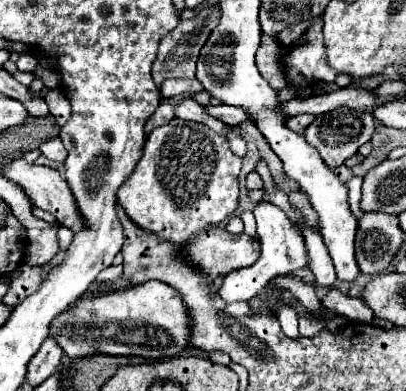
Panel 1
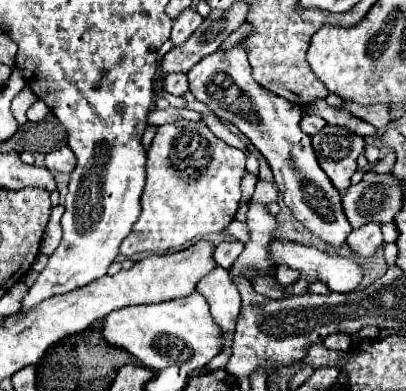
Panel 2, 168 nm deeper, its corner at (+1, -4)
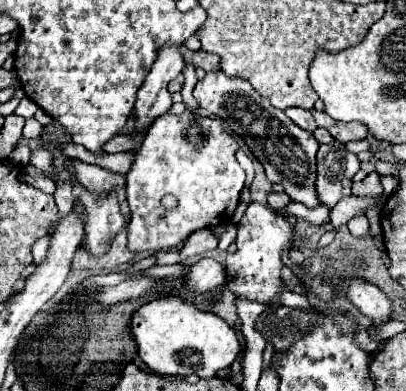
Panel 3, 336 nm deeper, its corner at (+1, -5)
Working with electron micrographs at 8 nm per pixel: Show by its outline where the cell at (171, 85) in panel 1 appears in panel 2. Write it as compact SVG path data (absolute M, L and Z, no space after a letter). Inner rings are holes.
M172 72L172 74L166 74L164 76L164 90L174 94L174 96L182 96L184 92L188 92L188 80L186 80L186 74L180 74L180 72Z

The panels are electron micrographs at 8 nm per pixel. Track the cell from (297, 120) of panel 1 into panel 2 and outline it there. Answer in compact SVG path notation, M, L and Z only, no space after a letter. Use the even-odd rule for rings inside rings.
M304 116L302 118L302 122L300 122L300 126L302 126L302 130L306 132L306 134L318 134L324 126L326 126L326 122L324 122L324 118L320 118L320 116Z

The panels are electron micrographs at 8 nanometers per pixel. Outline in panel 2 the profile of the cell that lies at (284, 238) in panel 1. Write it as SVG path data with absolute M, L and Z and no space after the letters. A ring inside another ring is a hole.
M276 240L272 242L272 256L274 256L274 262L276 266L290 266L294 270L300 270L320 282L324 282L332 292L340 292L340 294L348 294L348 292L354 292L362 278L364 278L364 268L360 266L360 262L356 258L350 258L350 256L342 256L342 254L328 254L328 252L322 252L318 248L306 248L302 244L294 244L294 242L284 242L284 240Z

